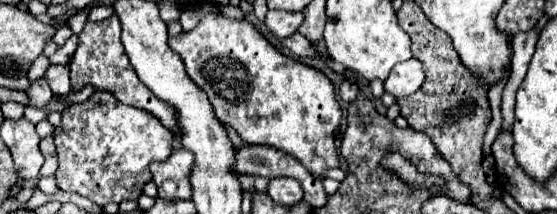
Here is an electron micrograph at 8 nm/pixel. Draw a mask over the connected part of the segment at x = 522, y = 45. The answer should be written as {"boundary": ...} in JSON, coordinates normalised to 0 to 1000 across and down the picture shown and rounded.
{"boundary":[[[950,140],[939,159],[928,159],[917,196],[921,196],[921,280],[917,280],[917,355],[907,393],[903,421],[903,486],[899,486],[899,523],[903,523],[903,589],[899,617],[917,607],[921,589],[921,505],[925,505],[925,430],[932,411],[932,393],[943,364],[950,280],[961,243],[961,196],[964,196],[968,150]]]}

